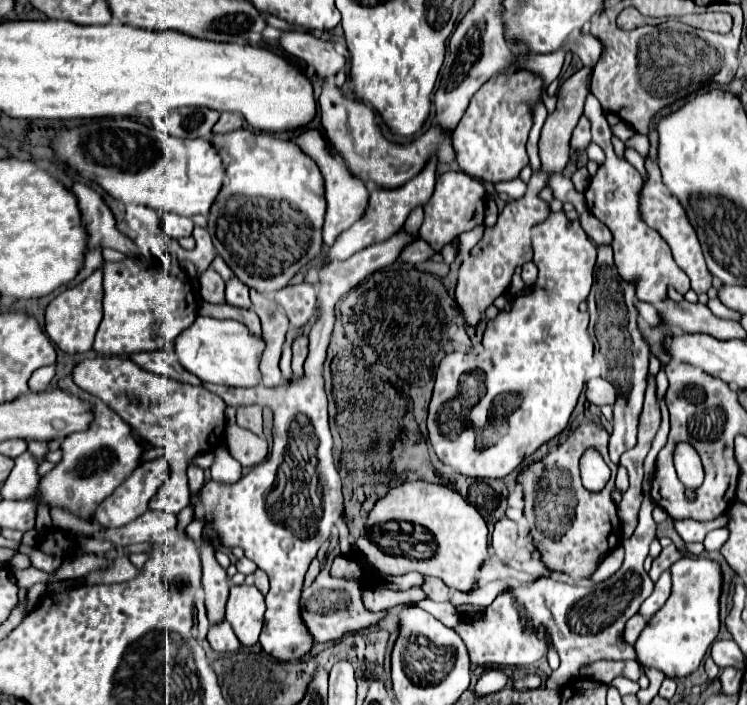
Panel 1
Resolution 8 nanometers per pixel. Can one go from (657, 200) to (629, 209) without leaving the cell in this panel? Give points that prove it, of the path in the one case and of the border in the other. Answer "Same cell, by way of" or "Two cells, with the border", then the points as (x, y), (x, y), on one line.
Two cells, with the border (644, 184), (640, 198), (643, 220), (668, 242), (674, 256), (674, 261), (680, 266), (682, 271), (686, 272), (686, 275)

